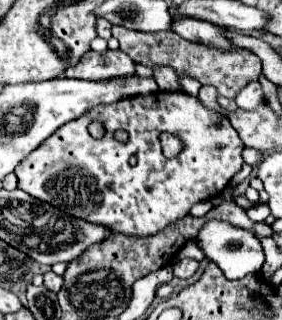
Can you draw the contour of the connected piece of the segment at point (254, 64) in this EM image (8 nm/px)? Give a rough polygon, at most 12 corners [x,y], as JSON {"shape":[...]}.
{"shape":[[113,27],[147,67],[213,85],[227,99],[261,75],[247,49],[213,49],[173,31]]}

